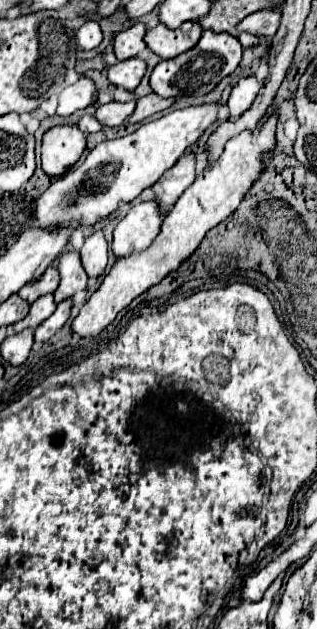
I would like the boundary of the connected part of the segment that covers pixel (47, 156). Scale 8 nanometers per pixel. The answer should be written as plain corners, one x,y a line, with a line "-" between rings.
77,125
53,127
43,135
41,167
49,177
63,175
85,151
85,135

